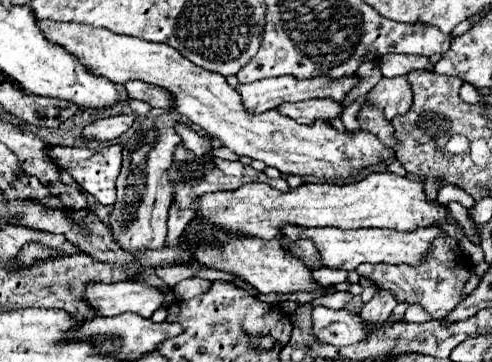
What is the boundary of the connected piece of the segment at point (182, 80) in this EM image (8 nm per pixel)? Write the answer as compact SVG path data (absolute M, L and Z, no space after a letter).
M50 20L38 22L44 36L62 44L72 52L84 66L96 74L106 76L114 84L124 86L128 80L142 80L154 86L162 86L174 94L174 110L186 116L190 122L206 130L210 136L218 138L226 148L238 156L250 156L252 160L262 160L268 166L278 168L282 174L310 174L322 178L346 178L360 168L380 164L390 158L390 150L372 134L358 132L338 132L328 122L316 120L312 124L298 124L296 120L282 116L278 110L250 114L246 112L240 96L232 90L224 76L208 72L180 52L166 44L146 42L132 36L112 34L106 28L92 28L88 24L54 24Z

